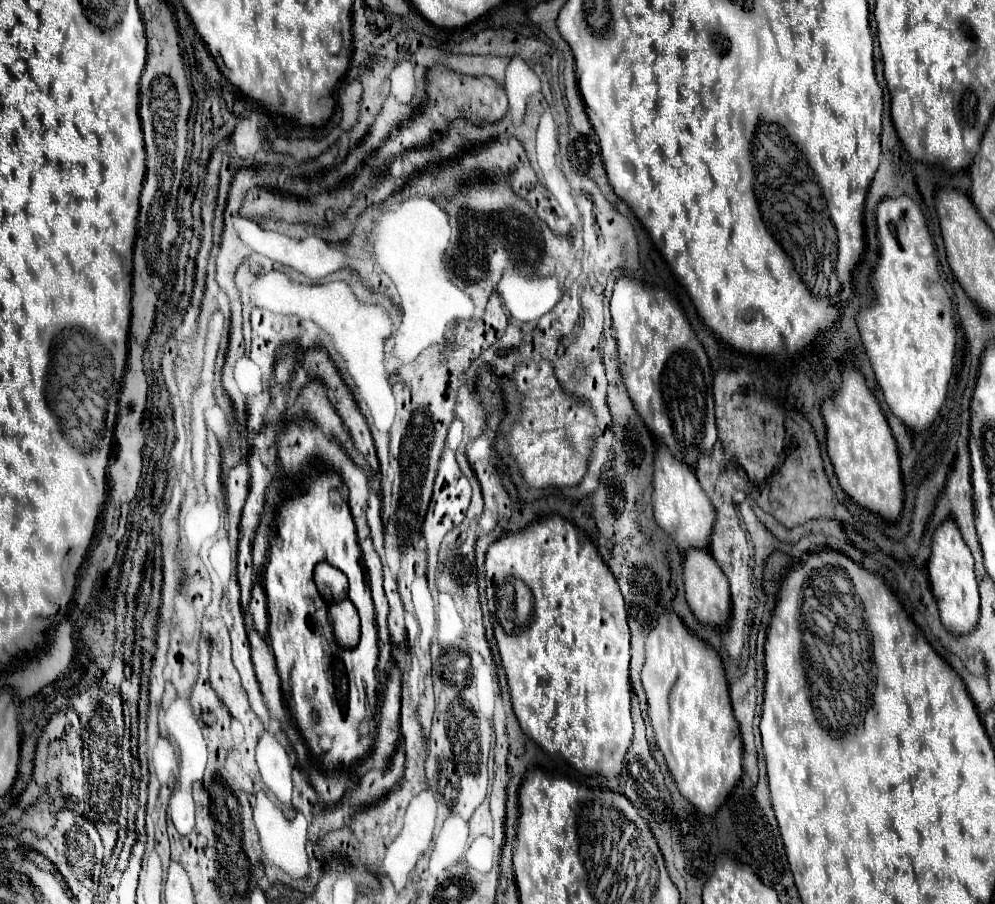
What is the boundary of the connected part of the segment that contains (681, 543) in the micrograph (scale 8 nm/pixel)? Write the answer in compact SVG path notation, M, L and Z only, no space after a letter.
M657 442L657 456L653 462L653 512L657 524L671 534L679 550L707 548L715 522L713 506L705 496L695 472L685 462L679 462L671 450L661 446L661 442Z

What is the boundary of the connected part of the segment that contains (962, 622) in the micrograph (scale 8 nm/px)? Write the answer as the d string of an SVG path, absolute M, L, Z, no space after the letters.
M943 522L935 530L931 540L931 556L927 570L943 626L953 634L965 634L973 630L979 620L979 590L975 582L973 556L969 546L963 542L963 536L959 534L959 528L953 522Z

